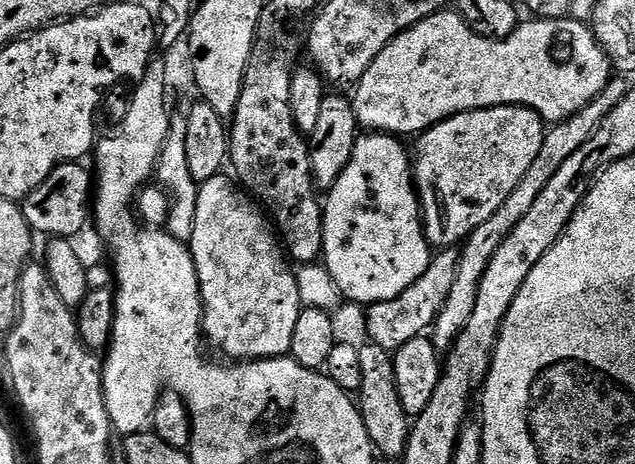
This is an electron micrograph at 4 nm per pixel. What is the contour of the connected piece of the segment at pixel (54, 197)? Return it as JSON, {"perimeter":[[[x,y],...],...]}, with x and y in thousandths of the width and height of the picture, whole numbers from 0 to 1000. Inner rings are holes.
{"perimeter":[[[123,345],[94,351],[43,427],[33,429],[35,455],[55,506],[117,517],[135,478],[139,487],[145,470],[145,375],[129,356]]]}

